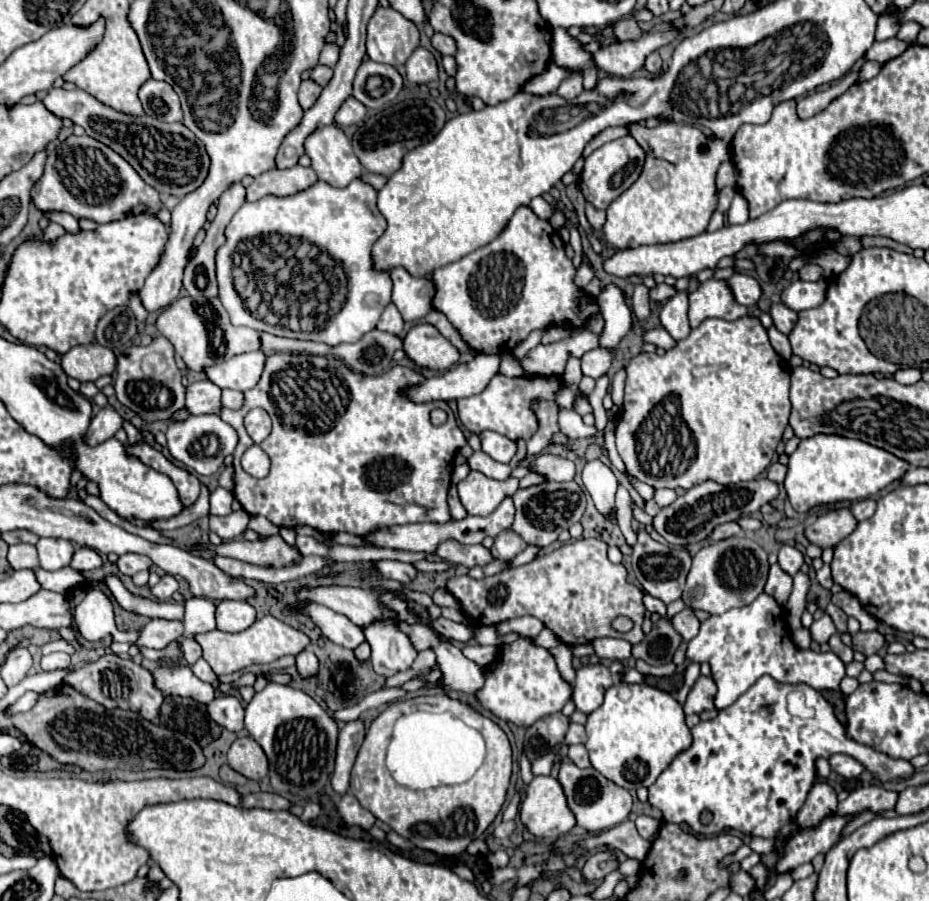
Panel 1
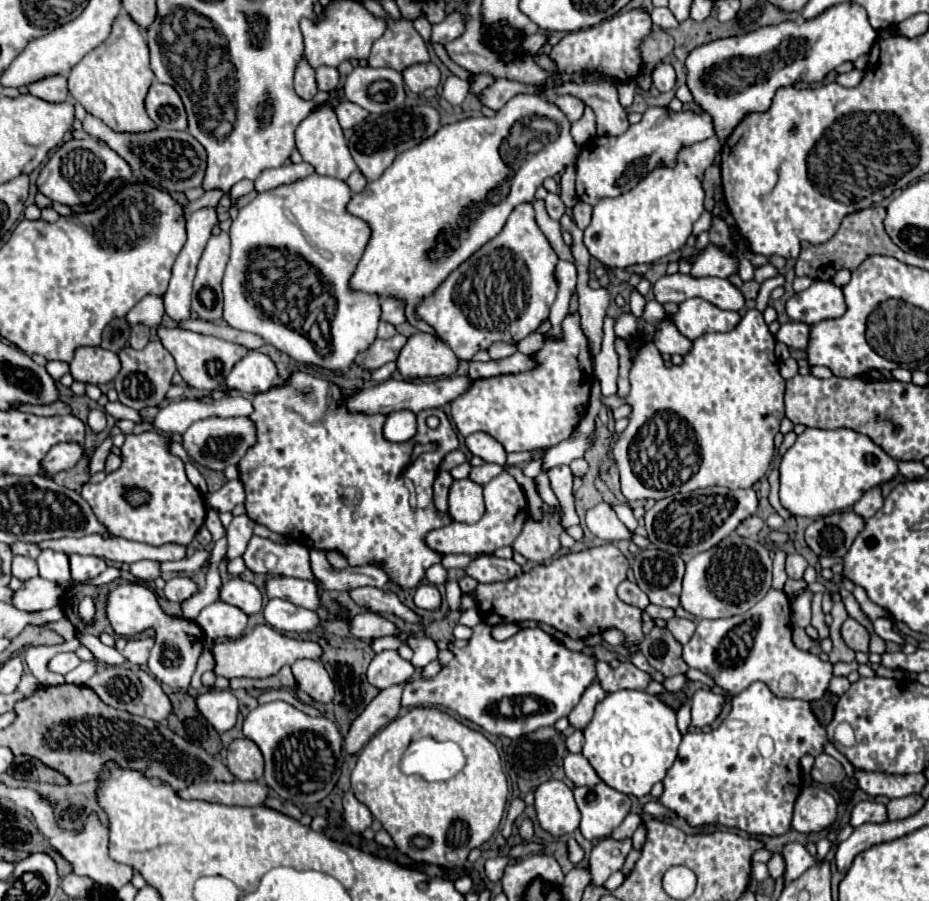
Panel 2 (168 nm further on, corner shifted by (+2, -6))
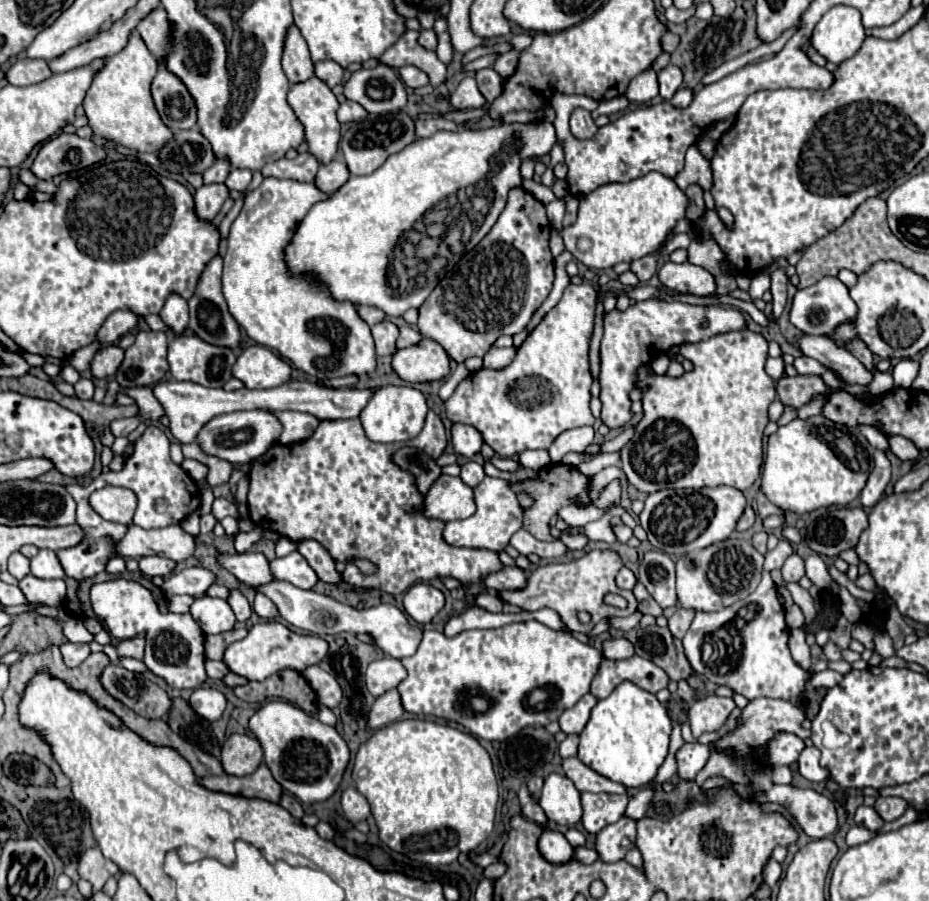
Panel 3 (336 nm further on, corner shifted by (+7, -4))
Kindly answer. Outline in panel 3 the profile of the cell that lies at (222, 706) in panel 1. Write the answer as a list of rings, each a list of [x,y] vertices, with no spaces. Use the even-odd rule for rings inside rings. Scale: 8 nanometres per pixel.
[[[194,689],[190,697],[190,707],[204,719],[216,721],[226,709],[226,697],[216,689]]]

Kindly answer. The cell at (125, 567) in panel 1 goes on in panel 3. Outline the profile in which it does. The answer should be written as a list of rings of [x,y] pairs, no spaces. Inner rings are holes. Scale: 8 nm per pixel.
[[[142,557],[140,559],[140,571],[148,577],[154,577],[154,575],[166,577],[174,571],[174,567],[176,567],[176,561],[170,561],[166,557]]]

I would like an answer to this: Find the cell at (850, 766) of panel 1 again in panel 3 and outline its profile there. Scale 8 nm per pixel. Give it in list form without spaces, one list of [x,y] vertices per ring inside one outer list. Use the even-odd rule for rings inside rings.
[[[804,747],[804,751],[798,757],[800,773],[810,781],[826,781],[828,771],[820,767],[820,751],[816,747]]]

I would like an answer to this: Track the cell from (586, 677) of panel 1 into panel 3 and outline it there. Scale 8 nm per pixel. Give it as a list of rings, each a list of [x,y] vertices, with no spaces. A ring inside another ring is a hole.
[[[586,693],[572,709],[566,709],[560,715],[560,719],[558,719],[560,729],[566,735],[570,735],[570,733],[580,735],[582,729],[586,727],[586,723],[588,723],[588,717],[590,717],[590,711],[592,711],[594,705],[596,705],[596,697],[592,693]]]

